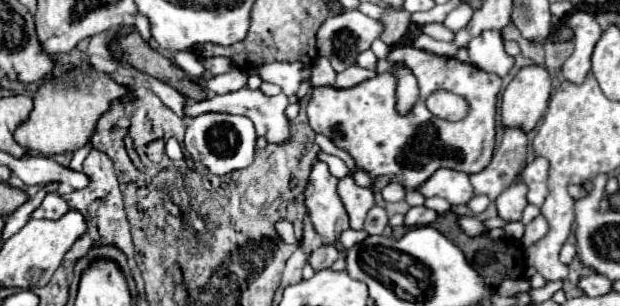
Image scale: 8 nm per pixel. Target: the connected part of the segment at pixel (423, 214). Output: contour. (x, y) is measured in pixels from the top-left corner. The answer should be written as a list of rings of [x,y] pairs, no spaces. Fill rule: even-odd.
[[[412,207],[412,209],[406,213],[404,223],[406,223],[408,227],[424,227],[424,225],[430,225],[436,217],[438,217],[436,211],[428,209],[428,207]]]

